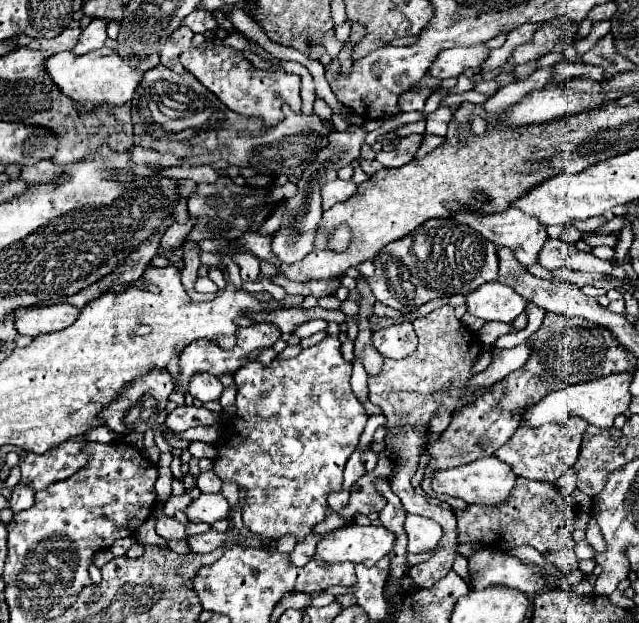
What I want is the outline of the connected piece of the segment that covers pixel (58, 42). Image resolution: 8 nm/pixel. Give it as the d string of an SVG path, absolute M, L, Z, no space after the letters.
M68 28L52 40L36 40L36 38L30 38L30 36L18 36L16 40L18 40L20 46L28 46L32 50L58 54L58 52L64 52L64 50L72 50L72 46L76 46L76 42L78 42L78 36L80 36L80 28L74 28L74 30Z

